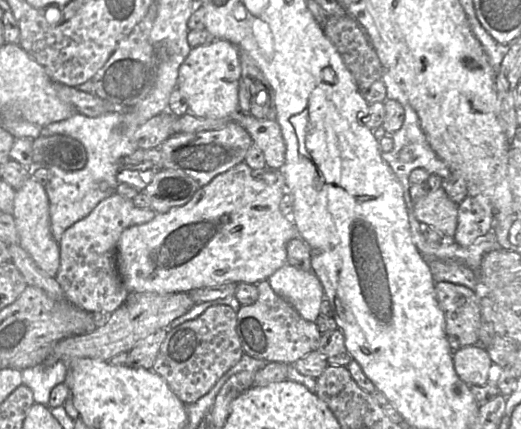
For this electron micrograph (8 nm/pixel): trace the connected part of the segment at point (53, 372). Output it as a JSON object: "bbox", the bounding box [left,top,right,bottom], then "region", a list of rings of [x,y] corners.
{"bbox":[21,360,67,406],"region":[[[62,360],[51,366],[38,364],[21,371],[22,382],[31,389],[34,402],[48,406],[51,390],[65,382],[67,372],[67,362]]]}

